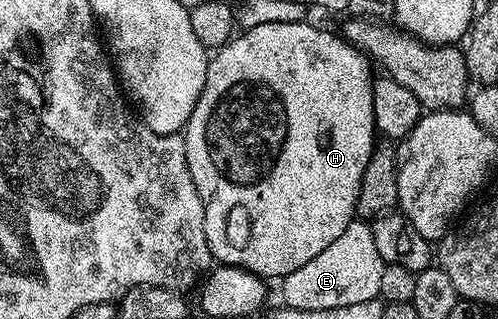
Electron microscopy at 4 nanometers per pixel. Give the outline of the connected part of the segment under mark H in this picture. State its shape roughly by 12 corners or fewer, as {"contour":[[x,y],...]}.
{"contour":[[310,21],[213,52],[185,125],[219,264],[355,222],[371,60]]}

